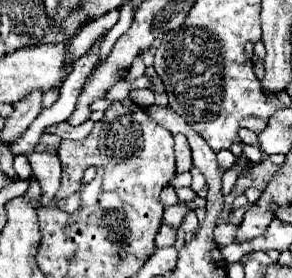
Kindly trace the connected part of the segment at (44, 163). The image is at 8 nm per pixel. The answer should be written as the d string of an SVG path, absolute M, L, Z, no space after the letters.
M44 151L44 153L30 153L28 155L34 177L38 179L42 187L42 205L50 203L54 199L54 193L58 191L60 185L60 159L54 151Z

